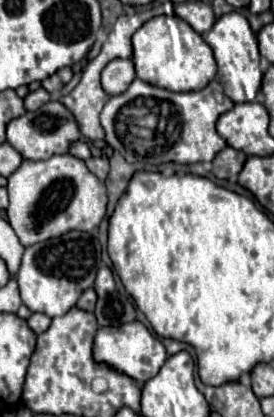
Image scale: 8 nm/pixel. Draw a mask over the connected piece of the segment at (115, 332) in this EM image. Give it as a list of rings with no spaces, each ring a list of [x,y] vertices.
[[[132,321],[120,327],[100,327],[94,341],[94,359],[106,361],[114,369],[126,373],[128,377],[134,377],[138,383],[146,383],[150,377],[158,375],[158,369],[168,359],[168,353],[162,341],[152,335],[146,325],[142,325],[140,321]]]

